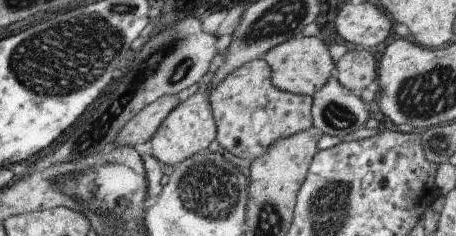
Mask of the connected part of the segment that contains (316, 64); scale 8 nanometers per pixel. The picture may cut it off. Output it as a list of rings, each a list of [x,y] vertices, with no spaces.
[[[295,36],[274,45],[259,59],[270,67],[270,82],[278,89],[291,94],[311,96],[324,86],[333,74],[334,64],[326,51],[326,45],[316,36]]]

